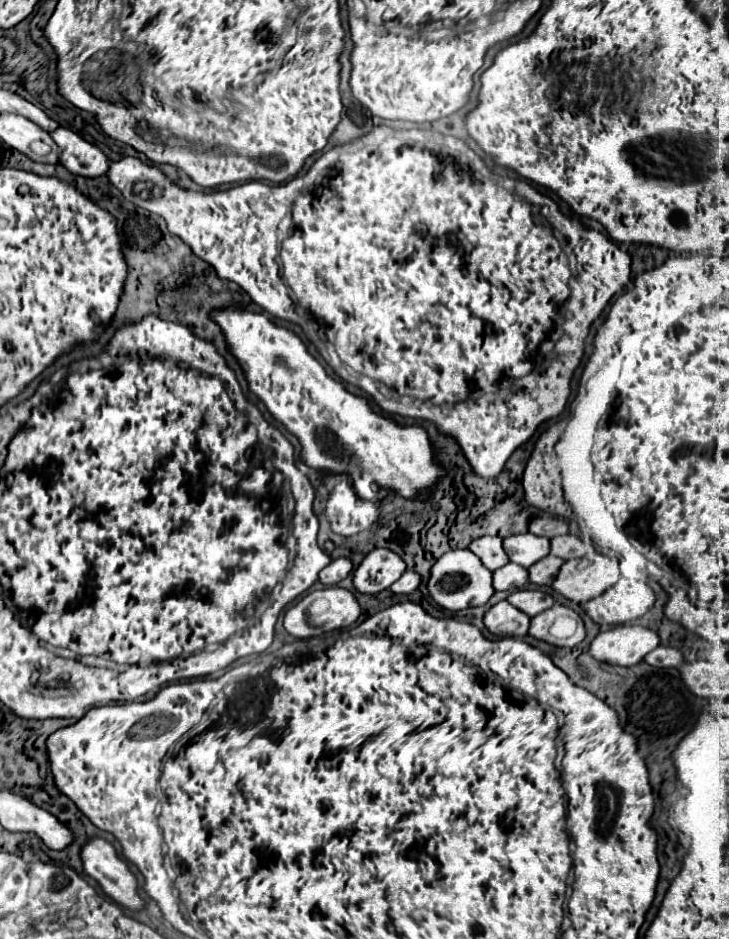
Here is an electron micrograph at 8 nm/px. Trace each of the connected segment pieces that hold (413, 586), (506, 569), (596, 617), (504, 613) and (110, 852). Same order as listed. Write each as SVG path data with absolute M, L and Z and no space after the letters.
M406 571L390 589L396 593L396 595L404 595L404 593L412 593L412 591L416 591L418 589L418 585L420 585L420 581L422 581L422 577L420 577L420 573L416 573L416 571Z
M508 563L494 571L494 589L496 591L514 591L528 583L528 569Z
M622 579L614 587L604 591L602 595L598 595L596 599L590 599L588 603L584 603L584 611L598 625L622 625L622 623L630 623L630 621L640 619L642 615L646 615L652 609L654 603L656 603L656 593L652 591L652 587L648 583L642 583L642 581L626 583Z
M500 601L486 611L484 625L490 633L500 637L524 637L530 629L530 617L526 617L522 611L516 611L516 607L508 601Z
M94 839L82 849L84 871L94 877L106 895L130 911L142 911L144 899L138 891L138 879L130 871L128 861L124 861L116 849L104 841Z

